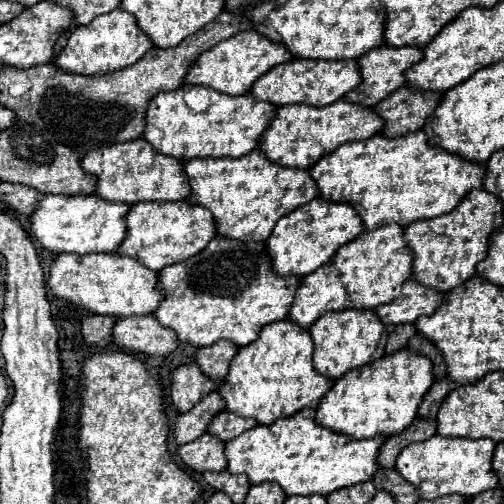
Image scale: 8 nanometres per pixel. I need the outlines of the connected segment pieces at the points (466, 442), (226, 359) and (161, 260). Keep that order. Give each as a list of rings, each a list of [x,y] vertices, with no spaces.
[[[436,434],[424,442],[408,444],[396,460],[396,470],[418,488],[422,500],[434,500],[446,494],[460,494],[472,498],[478,492],[496,488],[498,484],[498,476],[496,472],[492,472],[494,448],[496,442],[490,438],[444,438]]]
[[[220,340],[212,346],[200,348],[198,356],[196,356],[196,362],[202,368],[202,372],[208,374],[208,378],[222,380],[222,378],[226,378],[230,362],[236,356],[236,352],[238,352],[238,346],[234,342]]]
[[[138,202],[128,214],[128,236],[120,244],[120,256],[132,256],[146,268],[160,272],[164,266],[182,262],[198,254],[216,236],[214,216],[208,208],[190,202]]]

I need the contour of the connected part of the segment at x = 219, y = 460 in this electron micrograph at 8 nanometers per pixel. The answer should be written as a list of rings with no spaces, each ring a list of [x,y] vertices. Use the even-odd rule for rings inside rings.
[[[202,434],[194,442],[182,444],[178,454],[186,466],[196,472],[206,470],[224,470],[228,460],[224,456],[224,442],[212,434]]]

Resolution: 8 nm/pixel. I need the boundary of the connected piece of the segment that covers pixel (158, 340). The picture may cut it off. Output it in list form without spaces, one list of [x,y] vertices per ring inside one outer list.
[[[154,314],[120,318],[114,326],[114,342],[120,348],[146,356],[170,354],[180,346],[176,332],[162,326]]]

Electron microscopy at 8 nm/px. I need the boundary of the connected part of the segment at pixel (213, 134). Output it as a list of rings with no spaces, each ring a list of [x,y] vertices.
[[[184,88],[172,92],[160,92],[150,100],[144,138],[162,154],[178,160],[206,158],[206,156],[230,156],[240,158],[258,148],[264,130],[276,118],[278,106],[272,102],[260,102],[250,92],[242,96],[220,94],[210,90],[210,106],[206,112],[192,112],[184,100]]]

